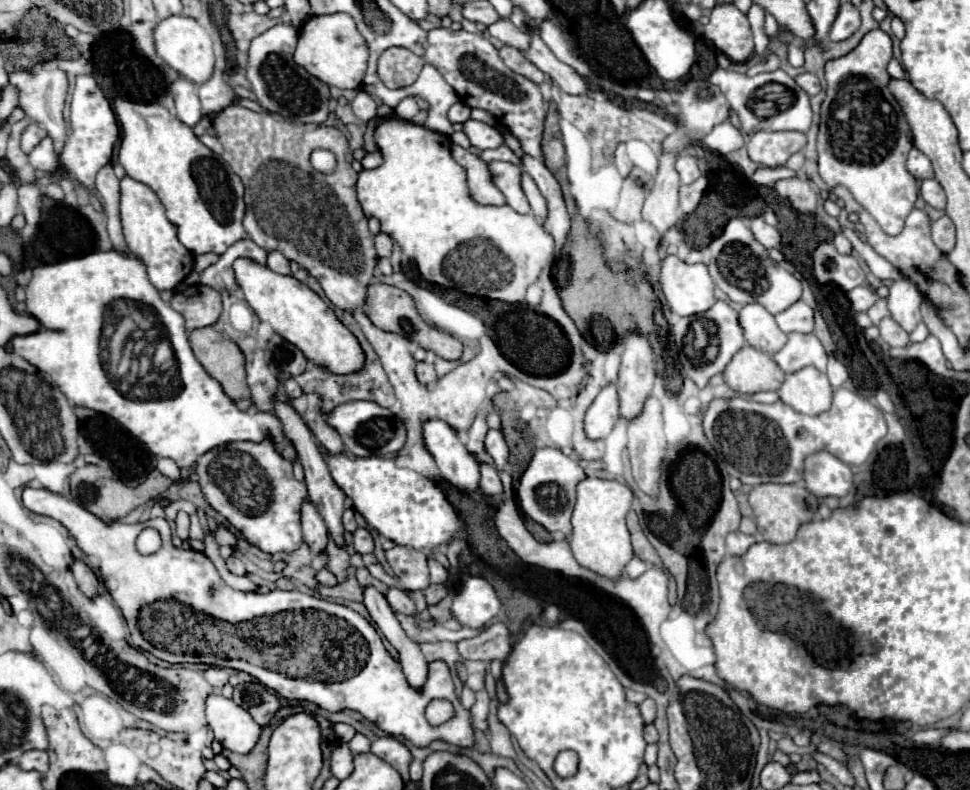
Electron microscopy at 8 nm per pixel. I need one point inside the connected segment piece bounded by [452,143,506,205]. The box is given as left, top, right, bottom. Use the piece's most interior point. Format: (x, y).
(482, 189)

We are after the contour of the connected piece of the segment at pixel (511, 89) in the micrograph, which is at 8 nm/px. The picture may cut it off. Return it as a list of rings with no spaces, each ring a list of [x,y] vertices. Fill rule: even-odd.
[[[444,27],[432,29],[428,33],[428,49],[424,61],[438,69],[438,73],[460,95],[460,101],[464,105],[488,111],[520,141],[520,147],[526,155],[542,159],[540,141],[542,141],[544,119],[548,113],[548,103],[542,99],[542,93],[536,83],[514,73],[504,65],[498,51],[486,37],[478,33],[468,33],[464,29],[460,31]]]

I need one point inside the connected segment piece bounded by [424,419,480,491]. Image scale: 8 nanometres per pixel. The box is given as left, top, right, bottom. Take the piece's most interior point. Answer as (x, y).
(459, 468)

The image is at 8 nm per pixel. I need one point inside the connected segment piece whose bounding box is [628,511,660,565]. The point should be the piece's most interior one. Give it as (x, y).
(642, 548)

